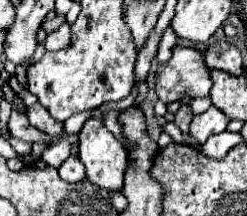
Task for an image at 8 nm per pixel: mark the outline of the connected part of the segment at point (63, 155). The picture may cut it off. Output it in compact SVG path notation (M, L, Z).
M78 134L62 138L58 144L52 144L52 146L48 146L48 148L44 150L42 160L44 160L48 166L52 166L52 168L60 168L60 164L70 156L70 146L78 143L78 141Z

